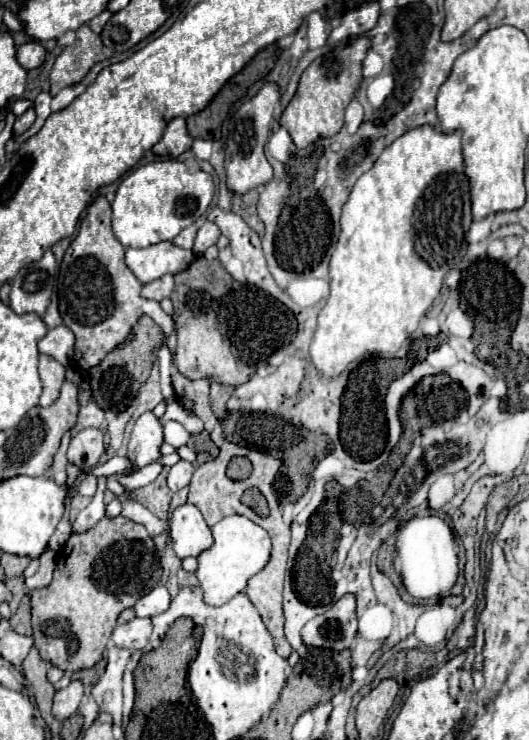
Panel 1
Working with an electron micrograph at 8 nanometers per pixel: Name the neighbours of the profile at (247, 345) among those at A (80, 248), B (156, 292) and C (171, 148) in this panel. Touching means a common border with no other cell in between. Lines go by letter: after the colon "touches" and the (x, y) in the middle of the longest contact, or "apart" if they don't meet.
A: touches (173, 324)
B: touches (174, 286)
C: apart

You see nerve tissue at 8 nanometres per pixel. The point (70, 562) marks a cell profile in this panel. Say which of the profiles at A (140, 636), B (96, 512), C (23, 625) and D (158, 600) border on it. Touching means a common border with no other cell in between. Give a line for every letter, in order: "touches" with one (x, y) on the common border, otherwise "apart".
A: touches (111, 633)
B: touches (90, 528)
C: touches (31, 614)
D: touches (145, 595)

